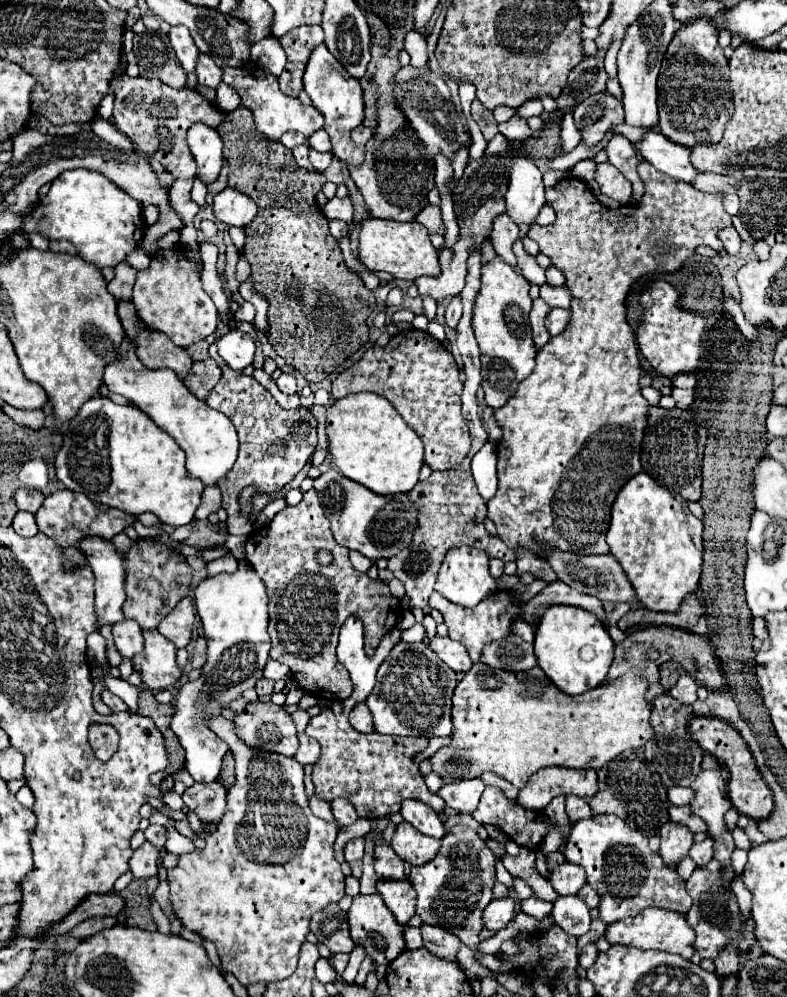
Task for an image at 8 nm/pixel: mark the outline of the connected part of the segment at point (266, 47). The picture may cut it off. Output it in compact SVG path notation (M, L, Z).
M271 36L251 46L251 60L257 66L261 66L265 72L271 72L273 76L279 76L285 68L285 52L279 46L277 38L271 38Z

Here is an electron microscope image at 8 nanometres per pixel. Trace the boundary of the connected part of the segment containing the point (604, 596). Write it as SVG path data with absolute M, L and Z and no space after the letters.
M553 550L547 556L547 562L551 564L551 568L557 572L559 580L563 580L565 584L569 584L571 588L577 588L583 594L595 596L599 600L607 600L607 602L627 602L631 604L631 608L637 608L639 600L633 592L631 582L627 580L623 568L619 562L615 562L615 556L607 554L607 556L575 556L571 552L559 552Z

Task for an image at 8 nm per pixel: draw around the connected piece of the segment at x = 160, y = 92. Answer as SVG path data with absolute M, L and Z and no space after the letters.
M141 76L113 78L111 88L115 94L115 126L133 142L133 146L145 156L151 156L167 166L175 178L193 178L195 162L185 140L187 130L191 128L191 124L198 122L217 129L225 119L225 112L221 112L215 104L203 98L197 90L175 90L159 80L147 80Z

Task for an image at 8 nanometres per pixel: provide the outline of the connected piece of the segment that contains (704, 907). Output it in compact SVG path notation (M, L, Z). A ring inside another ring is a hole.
M711 860L709 864L705 864L705 868L697 868L691 874L691 878L685 882L687 892L693 898L693 906L685 918L697 932L697 940L695 940L697 954L709 960L715 960L719 952L733 942L739 946L739 954L751 952L751 946L755 944L755 928L753 928L755 922L751 920L751 916L743 920L743 914L737 906L737 898L731 892L727 892L727 888L723 888L723 880L719 880L721 870L723 866L717 860Z

